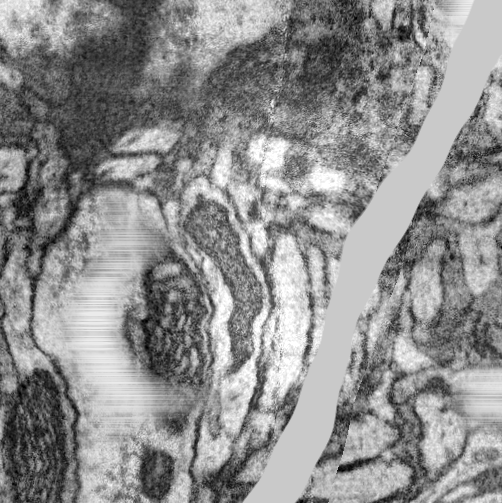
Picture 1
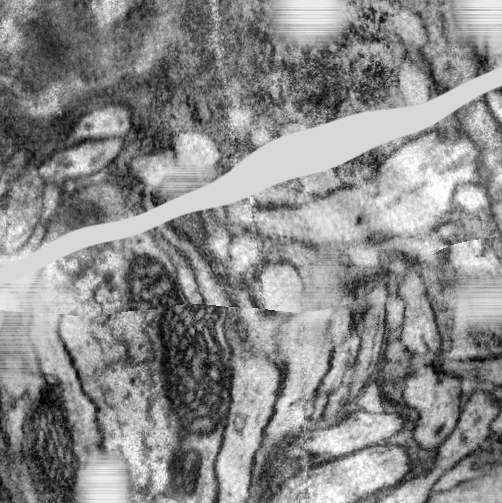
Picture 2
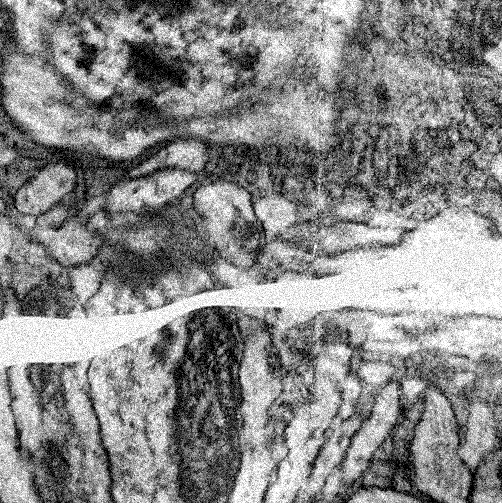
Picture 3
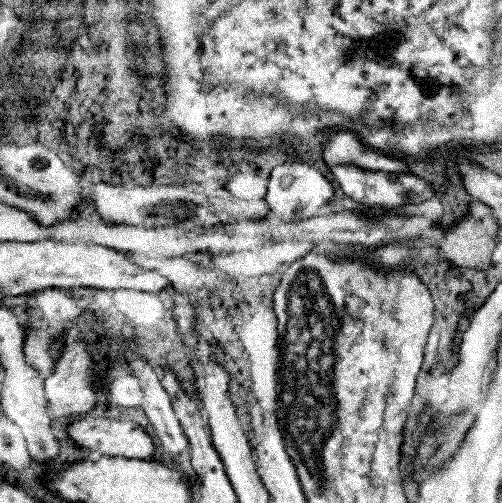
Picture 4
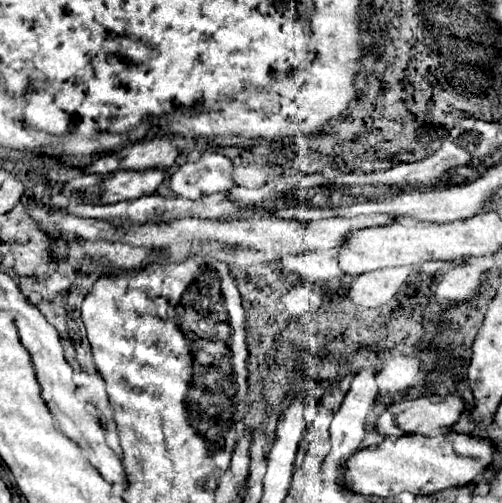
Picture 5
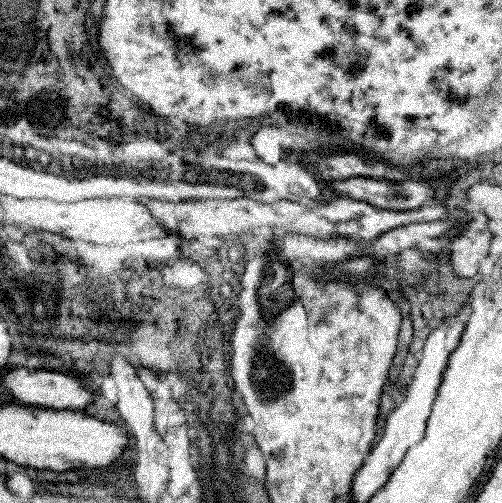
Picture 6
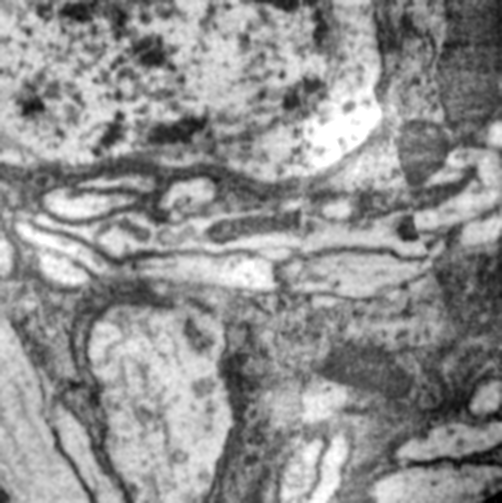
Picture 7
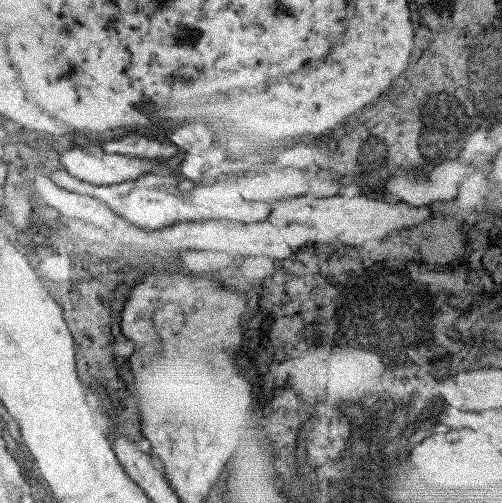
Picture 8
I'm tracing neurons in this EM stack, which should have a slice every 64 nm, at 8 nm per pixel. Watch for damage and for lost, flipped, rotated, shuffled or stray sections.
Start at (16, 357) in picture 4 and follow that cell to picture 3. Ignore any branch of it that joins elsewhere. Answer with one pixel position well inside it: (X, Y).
(490, 500)

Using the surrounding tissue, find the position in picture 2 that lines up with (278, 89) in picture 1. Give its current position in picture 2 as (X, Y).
(219, 38)

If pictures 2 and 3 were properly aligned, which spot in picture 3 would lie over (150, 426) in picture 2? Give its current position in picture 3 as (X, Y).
(155, 480)

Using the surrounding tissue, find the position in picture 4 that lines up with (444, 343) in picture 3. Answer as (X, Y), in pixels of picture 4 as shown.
(77, 273)

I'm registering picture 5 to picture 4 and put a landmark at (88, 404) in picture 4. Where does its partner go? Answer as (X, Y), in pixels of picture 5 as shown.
(430, 383)

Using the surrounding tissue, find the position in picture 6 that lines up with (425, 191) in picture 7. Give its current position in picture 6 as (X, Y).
(42, 156)

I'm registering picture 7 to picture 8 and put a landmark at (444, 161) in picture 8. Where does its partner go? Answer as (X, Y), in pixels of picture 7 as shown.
(423, 188)

